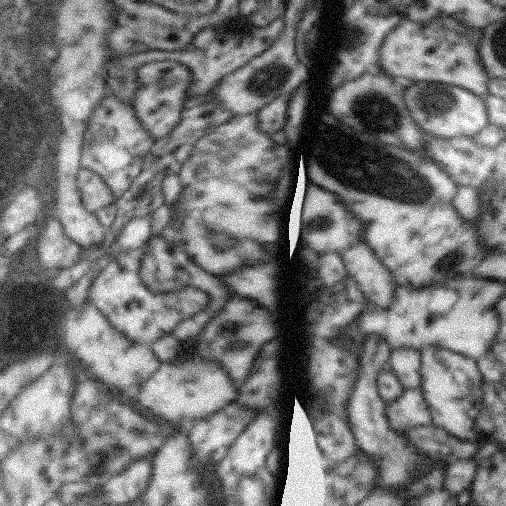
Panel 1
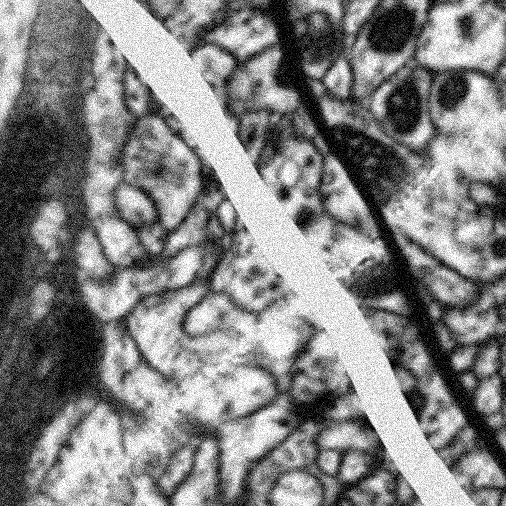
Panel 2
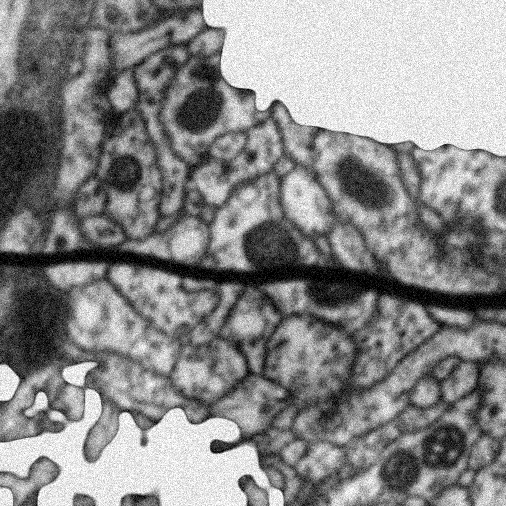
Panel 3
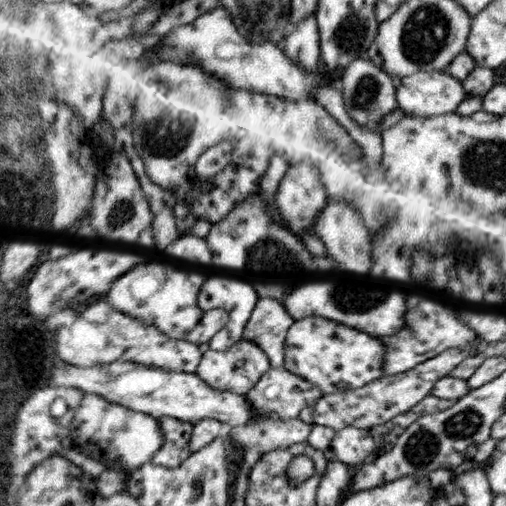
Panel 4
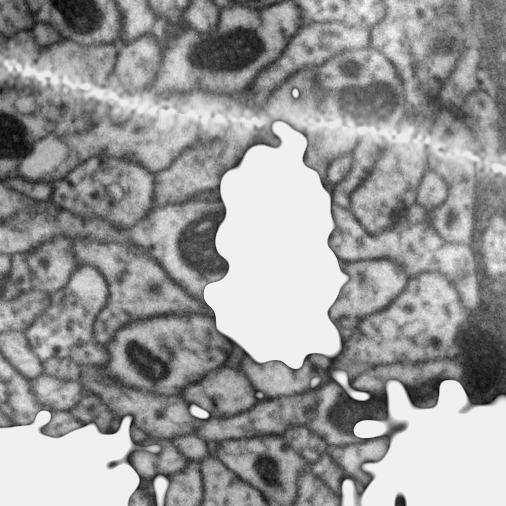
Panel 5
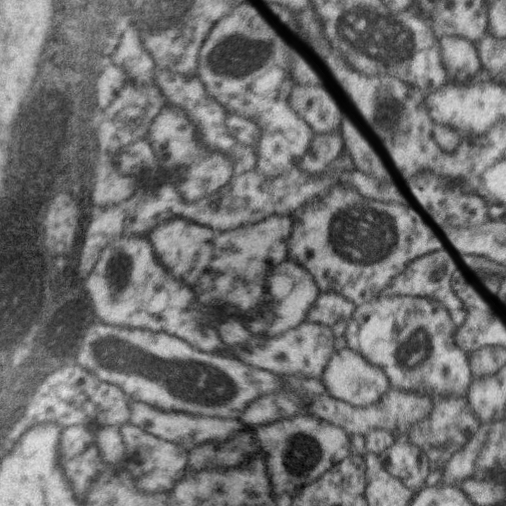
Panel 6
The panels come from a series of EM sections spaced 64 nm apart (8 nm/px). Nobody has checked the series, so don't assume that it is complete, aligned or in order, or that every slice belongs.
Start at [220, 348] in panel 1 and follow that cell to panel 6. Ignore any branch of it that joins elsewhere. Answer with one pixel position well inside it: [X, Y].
[332, 310]

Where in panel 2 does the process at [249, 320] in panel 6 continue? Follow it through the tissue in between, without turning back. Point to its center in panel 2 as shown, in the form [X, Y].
[213, 315]

